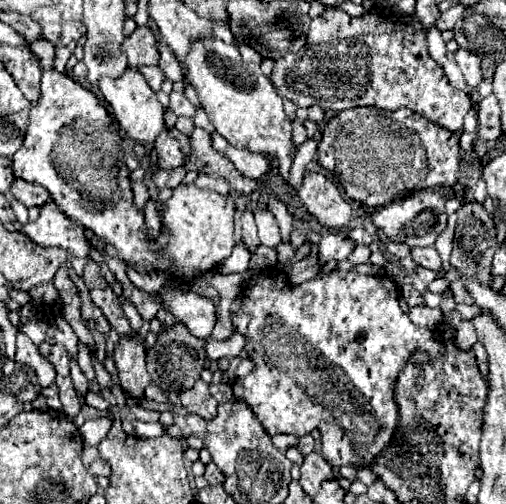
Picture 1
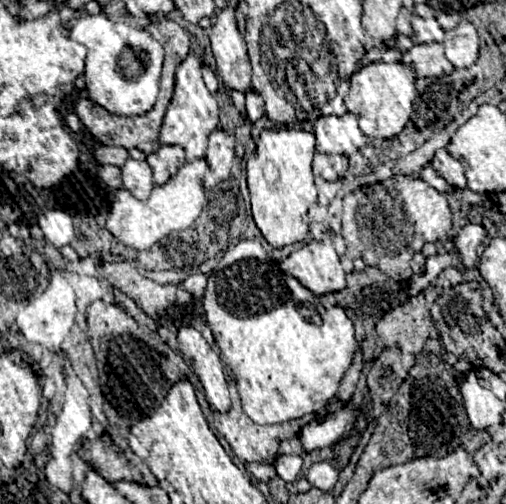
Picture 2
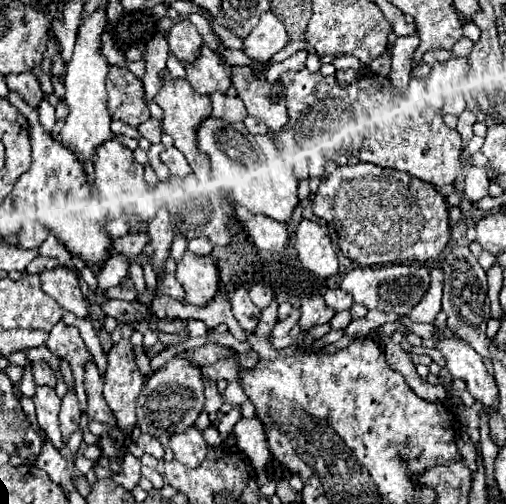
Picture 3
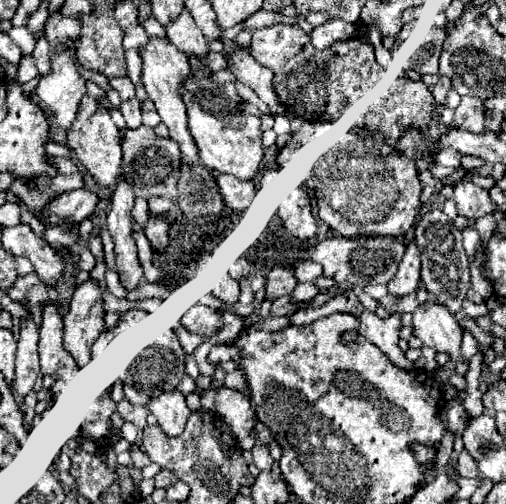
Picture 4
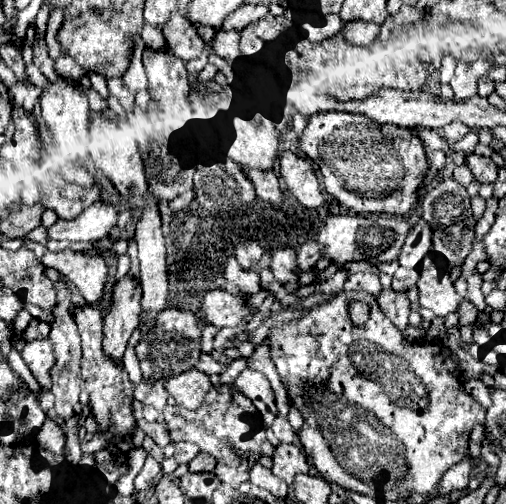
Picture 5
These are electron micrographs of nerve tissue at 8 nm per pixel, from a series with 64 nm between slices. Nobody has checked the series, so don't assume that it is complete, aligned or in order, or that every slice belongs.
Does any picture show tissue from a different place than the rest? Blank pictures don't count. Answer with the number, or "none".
2

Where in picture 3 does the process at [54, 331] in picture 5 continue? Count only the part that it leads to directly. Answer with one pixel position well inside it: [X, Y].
[71, 417]

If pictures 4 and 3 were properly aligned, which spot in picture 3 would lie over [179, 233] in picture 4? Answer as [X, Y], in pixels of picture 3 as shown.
[218, 279]

